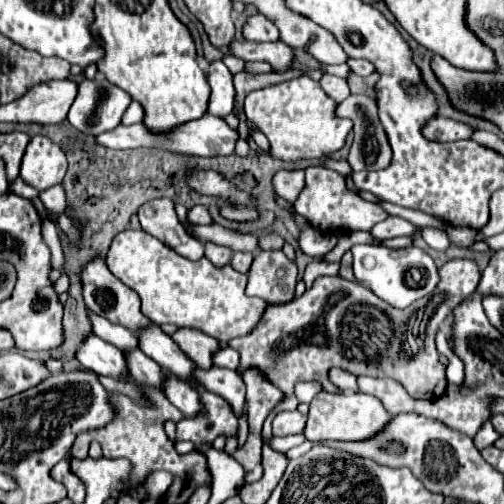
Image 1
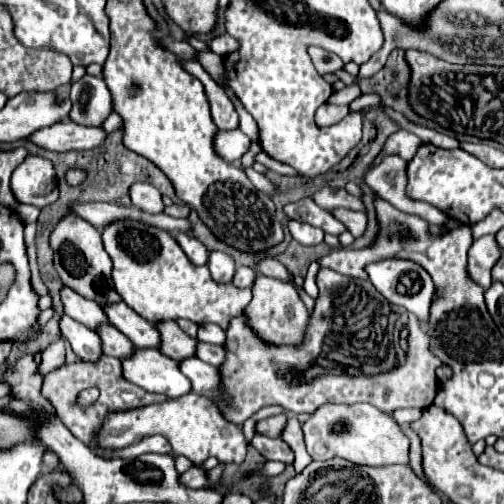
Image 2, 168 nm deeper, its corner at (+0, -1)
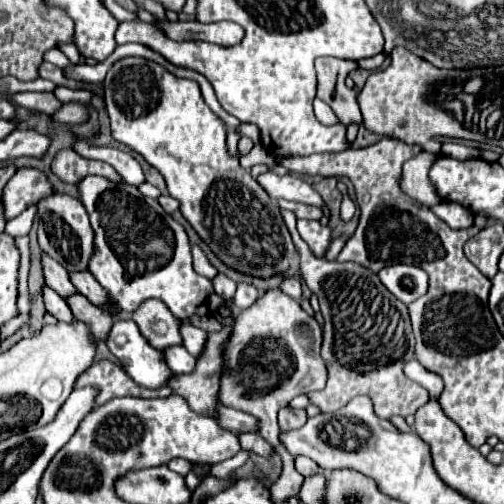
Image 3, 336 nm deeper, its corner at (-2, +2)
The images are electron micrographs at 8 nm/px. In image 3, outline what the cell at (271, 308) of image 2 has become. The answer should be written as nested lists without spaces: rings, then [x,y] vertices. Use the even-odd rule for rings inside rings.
[[[280,289],[264,293],[252,307],[236,315],[230,339],[224,349],[222,389],[218,393],[220,403],[244,413],[250,413],[258,421],[258,433],[276,447],[282,457],[284,469],[280,479],[272,485],[272,499],[286,501],[290,495],[298,495],[302,485],[300,473],[294,469],[294,457],[282,447],[278,435],[278,411],[286,407],[294,397],[318,391],[326,387],[328,369],[320,355],[322,331],[314,317],[310,317],[298,301],[282,293]],[[282,341],[282,343],[272,343]]]

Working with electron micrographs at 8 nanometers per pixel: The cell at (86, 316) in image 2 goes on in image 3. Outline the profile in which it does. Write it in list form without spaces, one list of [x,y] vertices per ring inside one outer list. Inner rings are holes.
[[[42,253],[42,273],[44,273],[46,285],[52,287],[60,297],[66,299],[72,293],[78,293],[76,287],[70,283],[66,269],[62,269],[62,265],[58,265],[58,261],[46,257],[46,253]]]

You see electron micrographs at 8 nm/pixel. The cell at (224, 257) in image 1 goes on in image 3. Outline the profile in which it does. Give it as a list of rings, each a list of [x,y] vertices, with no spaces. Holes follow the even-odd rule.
[[[216,275],[216,279],[214,279],[214,291],[224,301],[232,301],[232,297],[236,293],[236,283],[230,281],[226,275]]]

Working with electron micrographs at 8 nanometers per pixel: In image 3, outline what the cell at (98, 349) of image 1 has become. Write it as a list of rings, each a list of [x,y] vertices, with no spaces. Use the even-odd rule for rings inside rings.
[[[42,287],[42,297],[44,297],[44,305],[46,305],[46,311],[50,311],[58,321],[66,321],[66,323],[72,323],[76,317],[72,315],[72,311],[68,309],[66,301],[62,297],[58,297],[58,293],[54,293],[54,289],[50,287]]]

